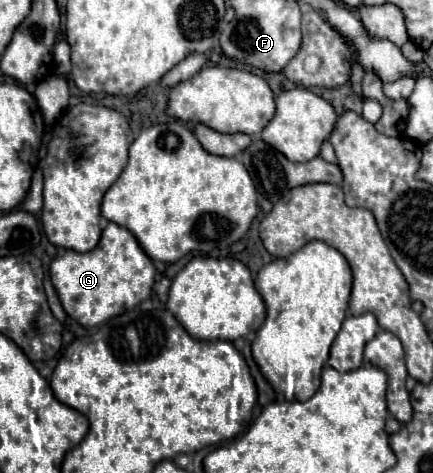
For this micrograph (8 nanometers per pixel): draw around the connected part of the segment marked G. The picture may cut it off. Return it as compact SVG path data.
M116 223L106 225L96 249L88 253L66 251L50 263L50 279L64 311L84 327L96 327L148 299L152 295L154 273L156 269L136 237Z

